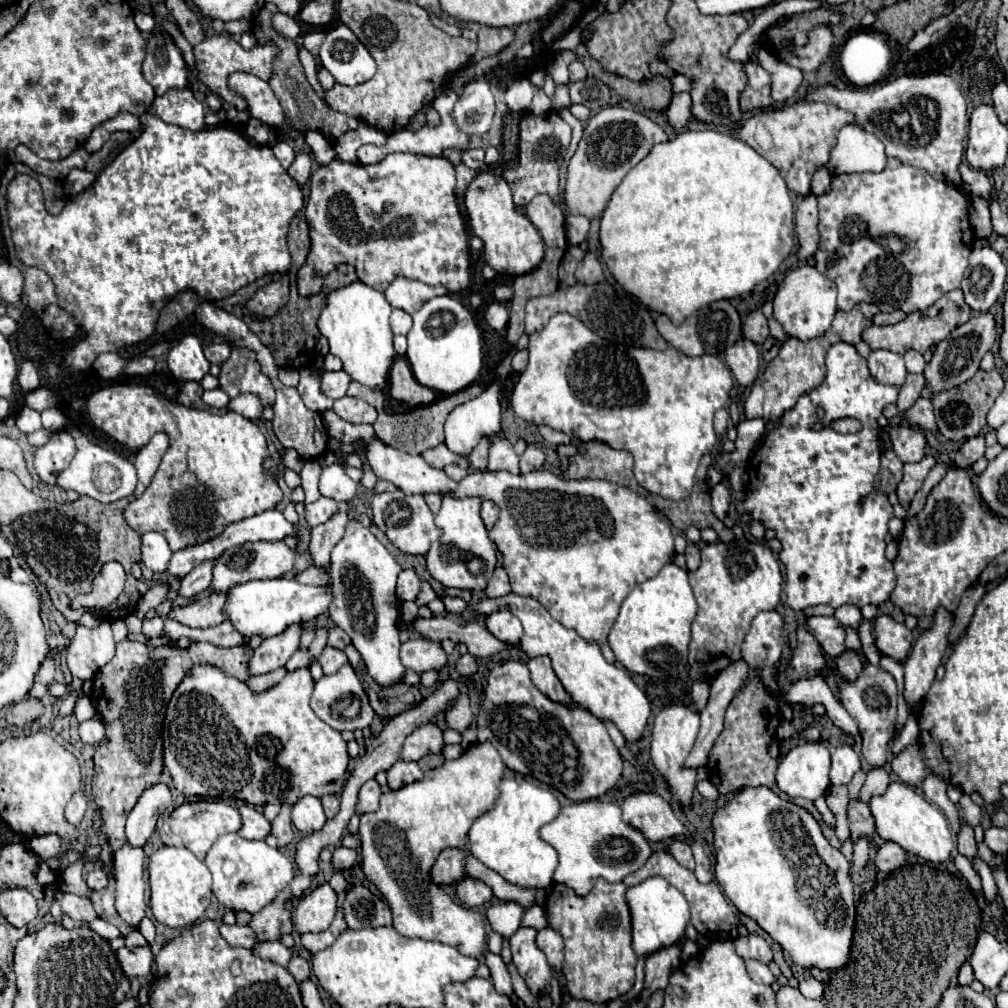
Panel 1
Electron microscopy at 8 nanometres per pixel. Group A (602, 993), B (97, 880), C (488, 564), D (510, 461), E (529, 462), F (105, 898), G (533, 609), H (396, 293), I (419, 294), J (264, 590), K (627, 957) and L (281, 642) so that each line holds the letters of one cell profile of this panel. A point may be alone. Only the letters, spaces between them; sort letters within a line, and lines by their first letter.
A K
B
C
D
E
F
G
H I
J
L

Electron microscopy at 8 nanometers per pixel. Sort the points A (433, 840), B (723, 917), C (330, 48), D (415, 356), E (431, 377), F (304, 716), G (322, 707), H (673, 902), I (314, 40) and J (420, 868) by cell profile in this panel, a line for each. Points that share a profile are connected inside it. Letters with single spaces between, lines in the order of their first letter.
A J
B
C
D E
F
G
H
I

